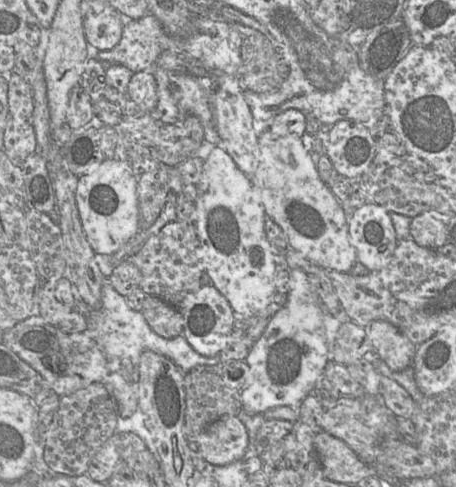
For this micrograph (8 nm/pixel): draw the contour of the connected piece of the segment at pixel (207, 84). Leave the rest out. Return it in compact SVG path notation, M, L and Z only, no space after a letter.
M167 72L171 84L178 89L178 111L180 119L191 114L196 116L204 131L204 140L218 145L220 140L215 129L213 115L212 90L215 89L215 77L193 78Z

